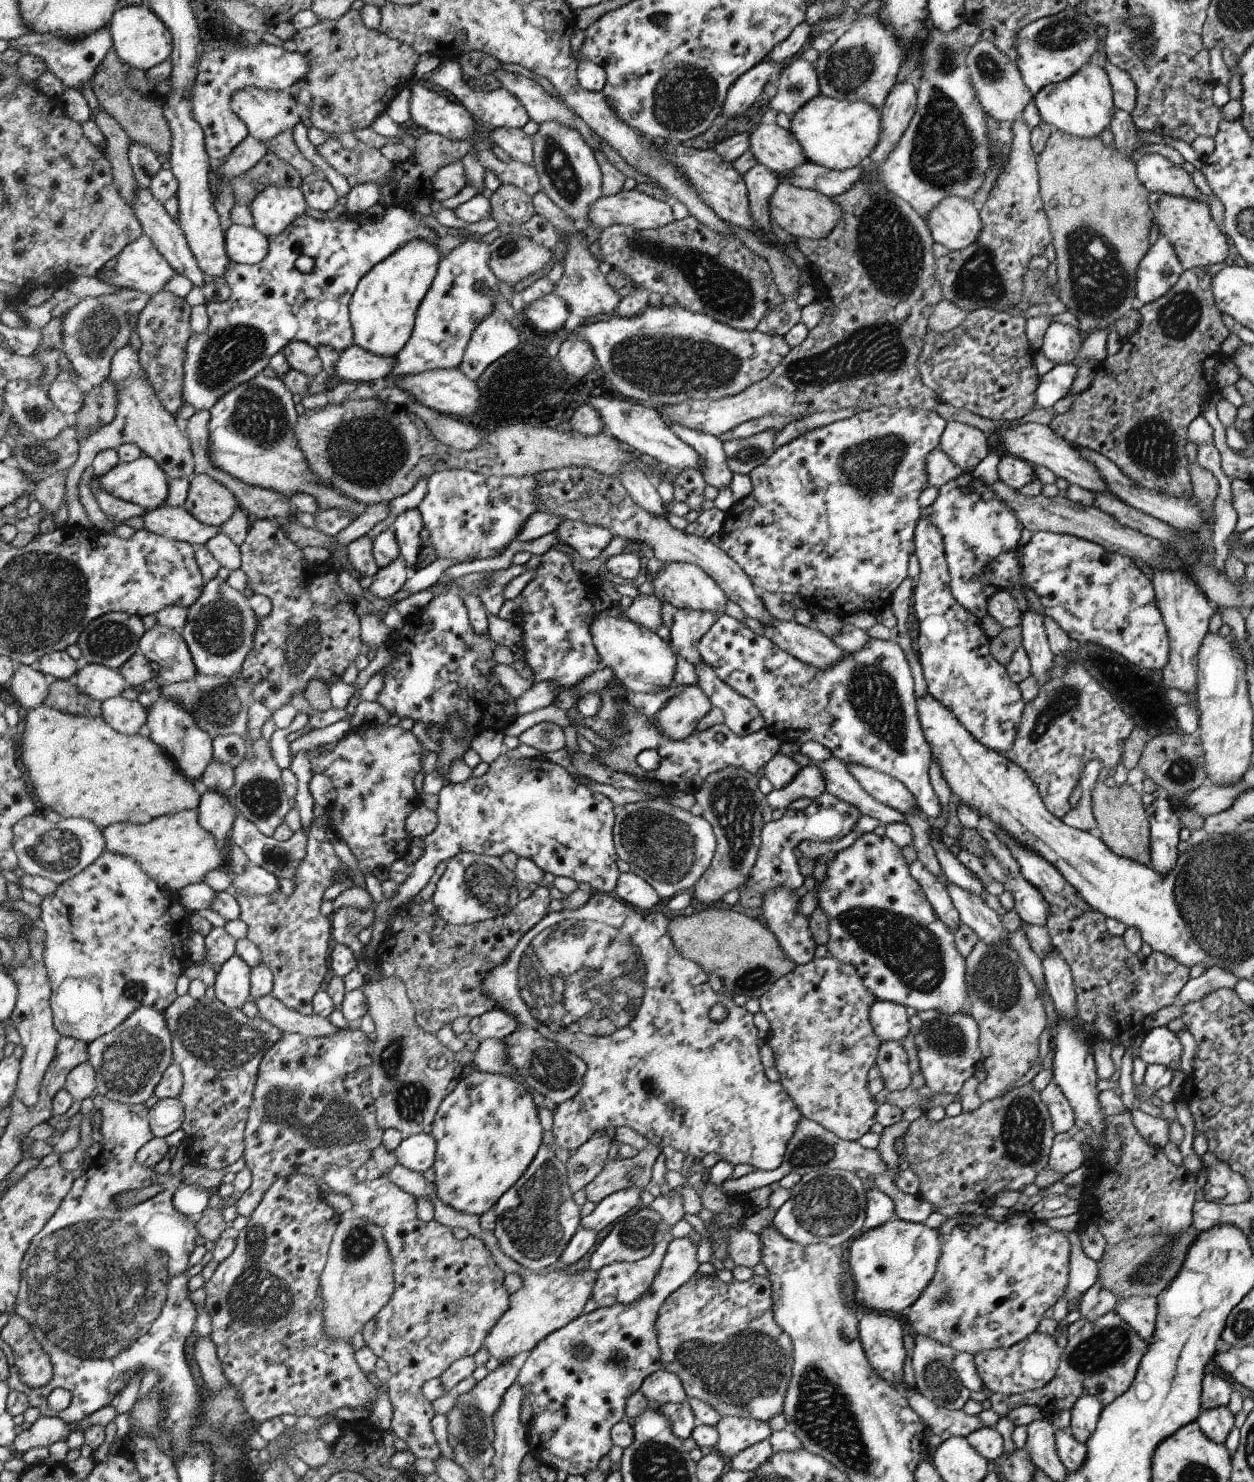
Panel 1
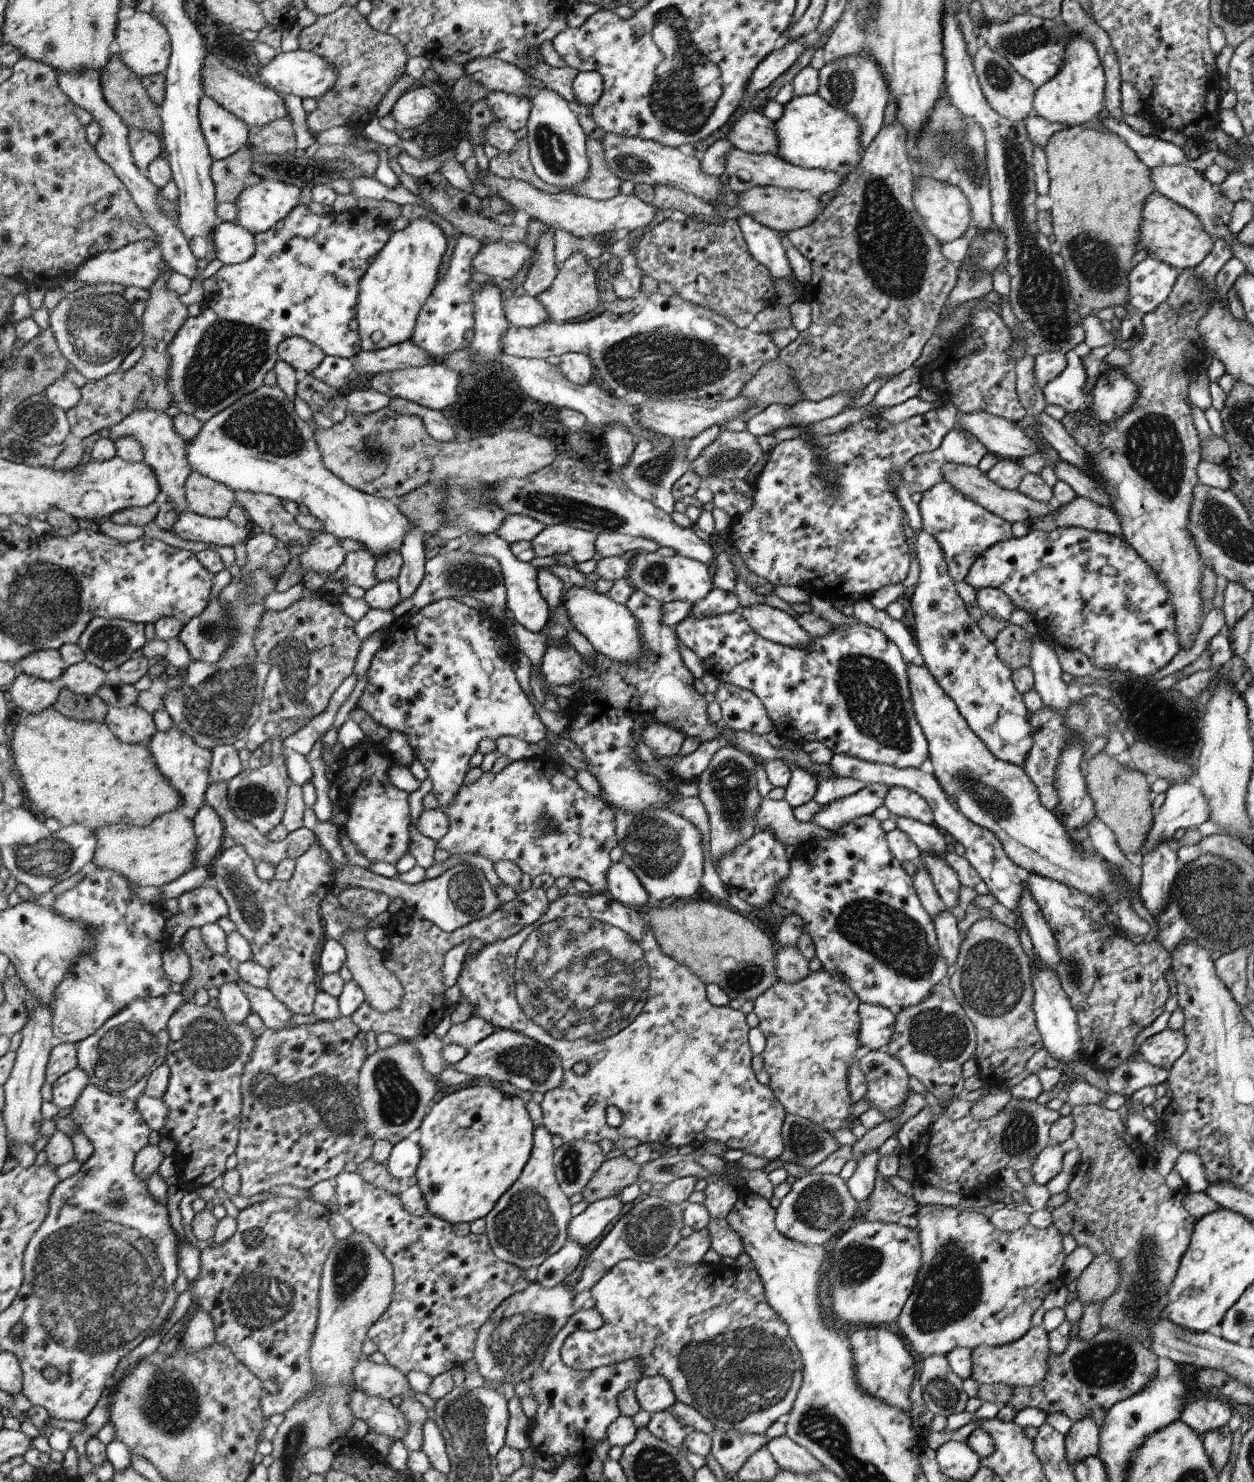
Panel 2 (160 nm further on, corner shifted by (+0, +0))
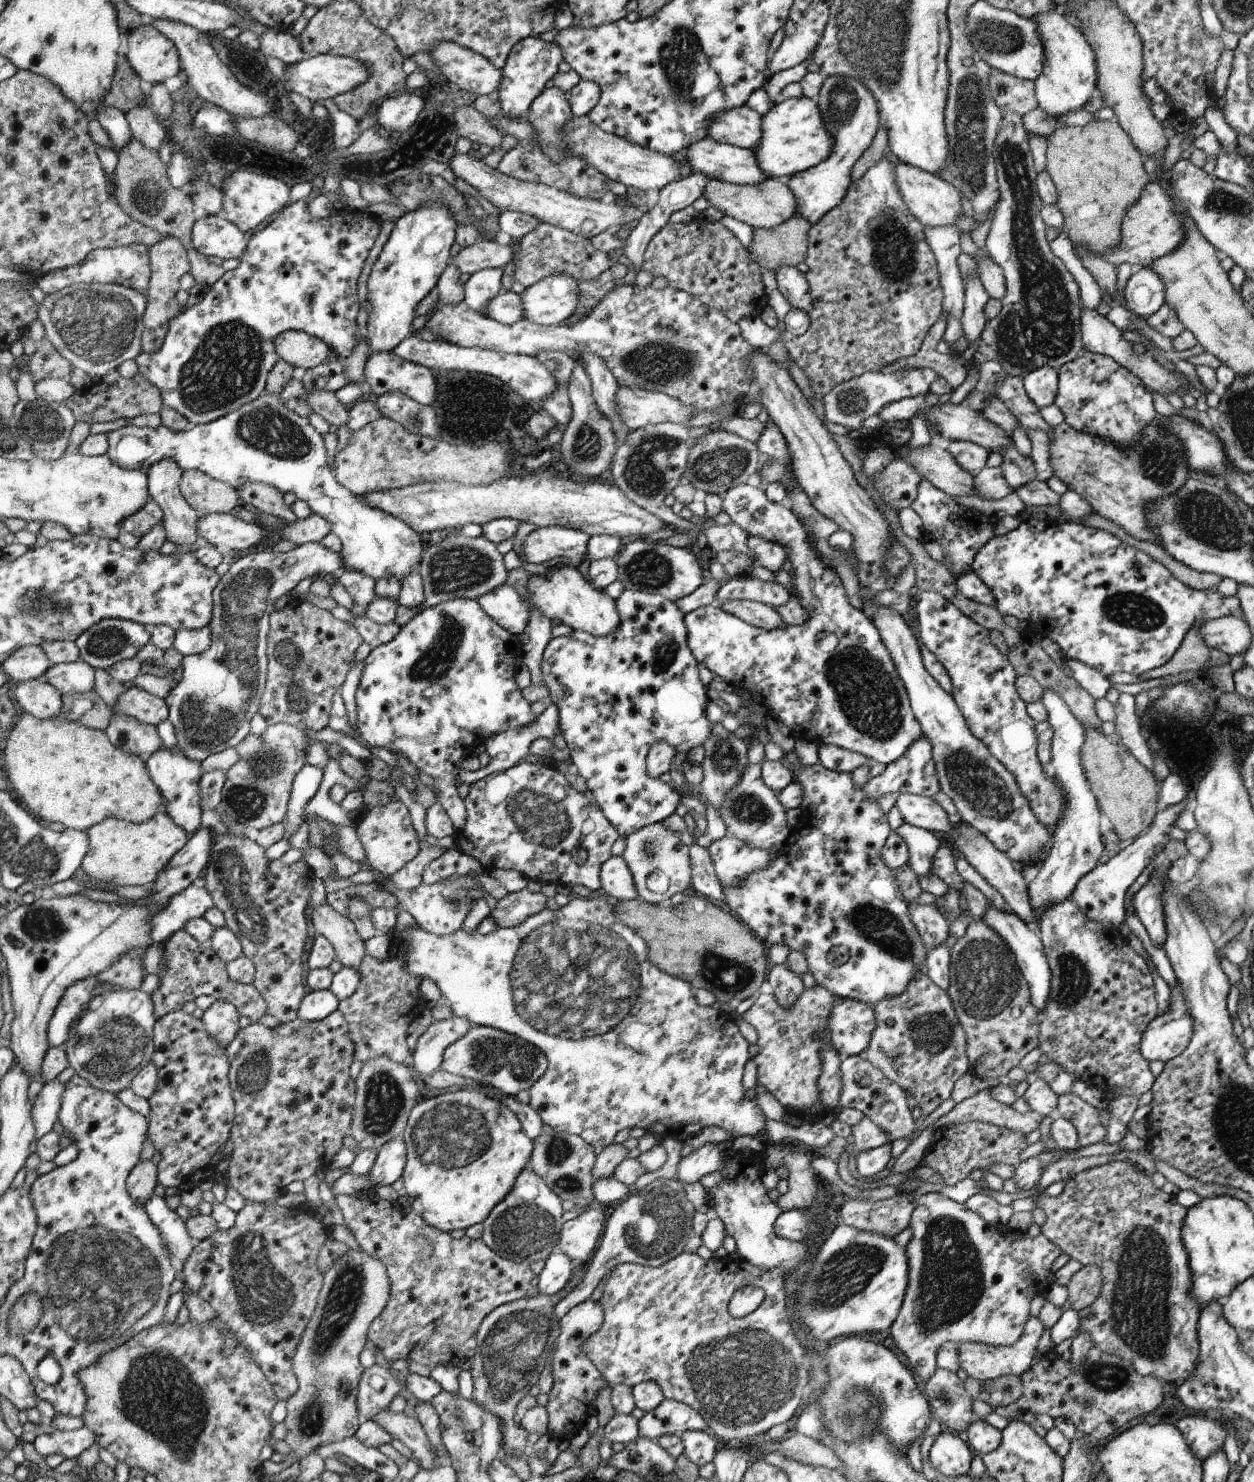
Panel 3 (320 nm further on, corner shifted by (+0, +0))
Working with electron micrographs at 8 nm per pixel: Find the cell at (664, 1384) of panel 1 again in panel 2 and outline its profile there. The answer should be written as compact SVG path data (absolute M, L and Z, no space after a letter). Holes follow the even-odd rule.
M642 1377L634 1383L637 1401L642 1410L651 1415L668 1410L676 1401L671 1382L666 1377Z

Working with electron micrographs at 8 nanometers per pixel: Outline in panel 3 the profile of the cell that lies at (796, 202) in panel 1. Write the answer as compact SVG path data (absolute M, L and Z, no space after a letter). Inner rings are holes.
M768 177L761 183L737 185L718 179L708 179L703 196L709 206L732 216L740 222L745 222L753 229L769 229L781 225L795 214L796 199L791 188L784 184L784 179Z

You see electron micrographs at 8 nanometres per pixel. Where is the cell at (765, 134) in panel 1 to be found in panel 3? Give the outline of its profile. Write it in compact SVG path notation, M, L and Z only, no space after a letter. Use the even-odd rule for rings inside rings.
M742 105L719 112L708 125L707 136L720 143L754 149L762 139L762 126L762 115L748 105Z

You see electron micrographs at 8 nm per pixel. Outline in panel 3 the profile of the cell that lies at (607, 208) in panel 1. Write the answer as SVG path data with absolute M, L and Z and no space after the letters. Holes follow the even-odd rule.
M456 153L448 162L455 176L462 178L480 192L480 194L496 206L501 212L505 210L517 210L536 216L542 223L548 223L555 227L570 229L580 236L592 239L603 230L615 231L623 224L624 215L629 204L624 207L618 200L604 204L599 199L587 199L569 195L556 187L544 183L531 183L521 181L507 174L501 173L486 165L483 160L470 156L468 153Z

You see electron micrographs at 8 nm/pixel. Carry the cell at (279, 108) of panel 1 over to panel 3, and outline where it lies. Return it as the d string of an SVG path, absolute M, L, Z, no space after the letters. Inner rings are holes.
M154 19L149 23L154 25L164 36L168 37L175 43L179 51L179 59L181 60L182 75L188 85L194 89L204 101L208 104L216 105L224 109L234 118L242 117L261 117L270 114L272 103L266 100L266 96L253 92L252 89L245 87L232 76L230 68L220 62L220 58L216 56L208 34L200 32L196 27L168 19Z

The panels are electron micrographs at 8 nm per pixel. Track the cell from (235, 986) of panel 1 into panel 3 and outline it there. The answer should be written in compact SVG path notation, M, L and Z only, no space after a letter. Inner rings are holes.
M217 999L204 1011L201 1020L209 1036L221 1047L227 1048L239 1031L239 1018L239 1012L233 1004Z

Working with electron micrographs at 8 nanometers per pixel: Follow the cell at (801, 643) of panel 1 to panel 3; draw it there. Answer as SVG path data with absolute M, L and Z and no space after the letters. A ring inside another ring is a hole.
M732 599L723 602L720 607L758 628L775 629L786 625L774 607L758 601Z

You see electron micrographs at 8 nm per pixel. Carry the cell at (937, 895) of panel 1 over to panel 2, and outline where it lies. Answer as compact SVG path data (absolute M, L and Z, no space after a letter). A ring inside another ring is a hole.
M946 909L935 917L933 923L939 942L940 954L946 960L951 971L959 953L959 946L963 941L963 938L958 933L958 922Z

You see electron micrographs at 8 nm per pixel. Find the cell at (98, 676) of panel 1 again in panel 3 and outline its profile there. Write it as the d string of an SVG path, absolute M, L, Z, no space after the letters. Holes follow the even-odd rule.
M79 658L71 663L50 666L38 680L47 680L65 695L82 694L95 688L95 668Z

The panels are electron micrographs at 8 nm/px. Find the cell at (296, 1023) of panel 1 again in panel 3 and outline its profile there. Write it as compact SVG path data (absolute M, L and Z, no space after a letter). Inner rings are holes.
M184 929L177 930L170 935L161 947L163 947L164 969L158 969L160 986L151 993L157 1019L168 1013L179 1011L186 1002L196 1000L202 994L214 996L221 1001L228 1001L237 1008L240 1017L246 1016L251 1019L252 1023L256 1023L267 1013L267 1001L259 989L252 984L247 985L232 980L227 973L227 963L208 945L200 943L195 937L184 932Z

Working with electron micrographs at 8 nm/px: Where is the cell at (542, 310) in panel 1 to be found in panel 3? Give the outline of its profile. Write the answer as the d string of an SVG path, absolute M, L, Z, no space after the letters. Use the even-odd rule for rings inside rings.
M512 291L500 292L488 301L485 315L503 325L511 325L525 318L522 296Z

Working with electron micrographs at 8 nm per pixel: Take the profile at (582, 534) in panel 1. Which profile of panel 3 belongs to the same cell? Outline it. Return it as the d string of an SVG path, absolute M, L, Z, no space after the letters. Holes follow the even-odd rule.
M560 525L539 527L525 538L522 550L526 563L539 565L568 558L572 563L580 564L588 554L587 544L590 540L587 533L576 529Z

